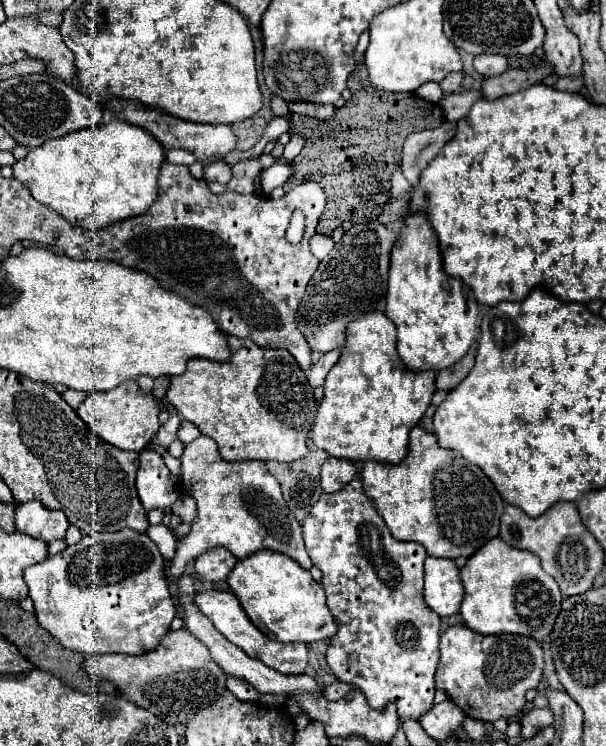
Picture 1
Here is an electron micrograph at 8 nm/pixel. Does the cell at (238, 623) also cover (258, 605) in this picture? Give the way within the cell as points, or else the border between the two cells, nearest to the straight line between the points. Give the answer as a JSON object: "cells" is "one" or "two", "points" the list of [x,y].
{"cells":"two","points":[[230,591],[241,603],[249,620],[267,638],[284,643],[303,643],[309,646]]}

